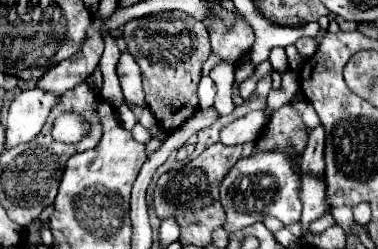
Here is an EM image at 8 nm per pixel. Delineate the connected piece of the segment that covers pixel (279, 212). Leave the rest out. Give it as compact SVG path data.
M252 152L246 158L240 158L224 176L220 184L220 204L224 204L226 222L224 230L236 232L244 226L262 222L266 216L274 216L284 222L284 226L298 222L302 204L298 200L300 180L296 176L294 162L282 154L272 152Z

